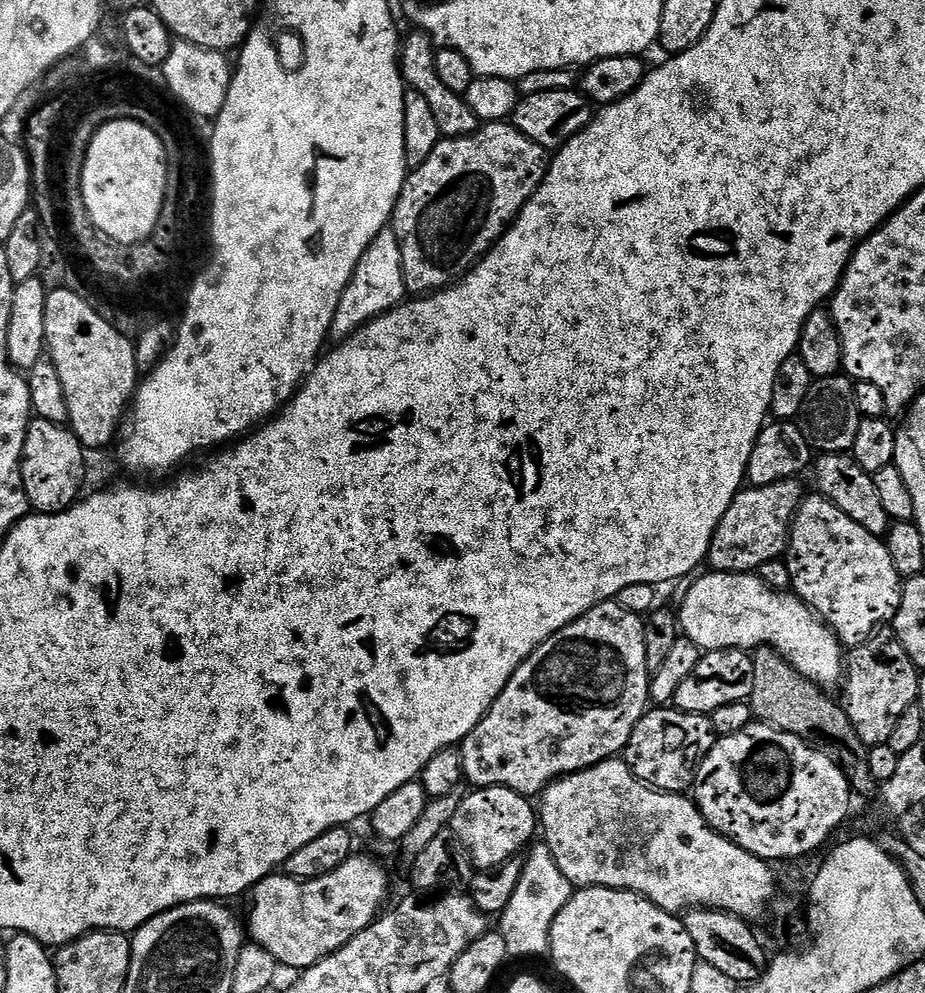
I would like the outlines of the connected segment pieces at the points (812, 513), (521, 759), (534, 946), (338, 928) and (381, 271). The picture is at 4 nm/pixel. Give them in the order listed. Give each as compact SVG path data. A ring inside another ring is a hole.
M808 494L801 500L788 537L786 563L792 579L791 591L832 629L845 649L851 650L866 643L878 630L891 625L898 614L902 578L898 570L894 570L887 543L870 534L870 530L858 526L854 518L846 518L846 514L824 496Z
M609 602L594 606L582 618L542 642L508 679L500 697L459 745L465 781L476 788L509 788L532 798L565 774L619 757L630 742L630 734L634 734L634 726L638 726L650 708L644 626L641 617L618 602Z
M538 842L527 853L522 878L519 879L518 887L510 898L506 910L501 912L498 925L501 936L506 939L509 957L536 956L549 951L552 924L554 918L562 910L562 906L572 897L574 886L558 869L550 854L548 844Z
M353 854L338 870L322 878L303 882L294 876L273 874L260 880L251 889L252 909L246 919L246 932L255 943L261 944L270 954L274 954L277 965L295 970L303 970L317 964L323 956L329 956L346 942L350 942L362 930L366 930L381 915L385 907L384 899L388 896L388 876L376 860L368 856Z
M385 230L378 233L370 242L370 246L362 254L342 298L338 302L338 310L334 310L334 322L330 333L333 341L347 340L371 320L385 316L391 308L398 307L406 299L404 275L402 274L402 250L398 246L395 231Z

